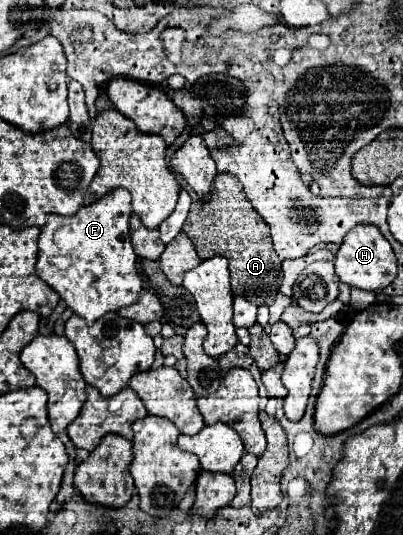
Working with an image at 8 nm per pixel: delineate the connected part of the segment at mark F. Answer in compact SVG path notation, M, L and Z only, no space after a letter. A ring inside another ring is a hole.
M117 188L93 204L81 206L73 216L49 214L47 224L41 228L35 272L89 324L107 312L133 304L143 288L143 280L137 272L137 256L129 242L129 216L131 194L125 188ZM51 256L69 256L71 266L59 270L49 262Z

